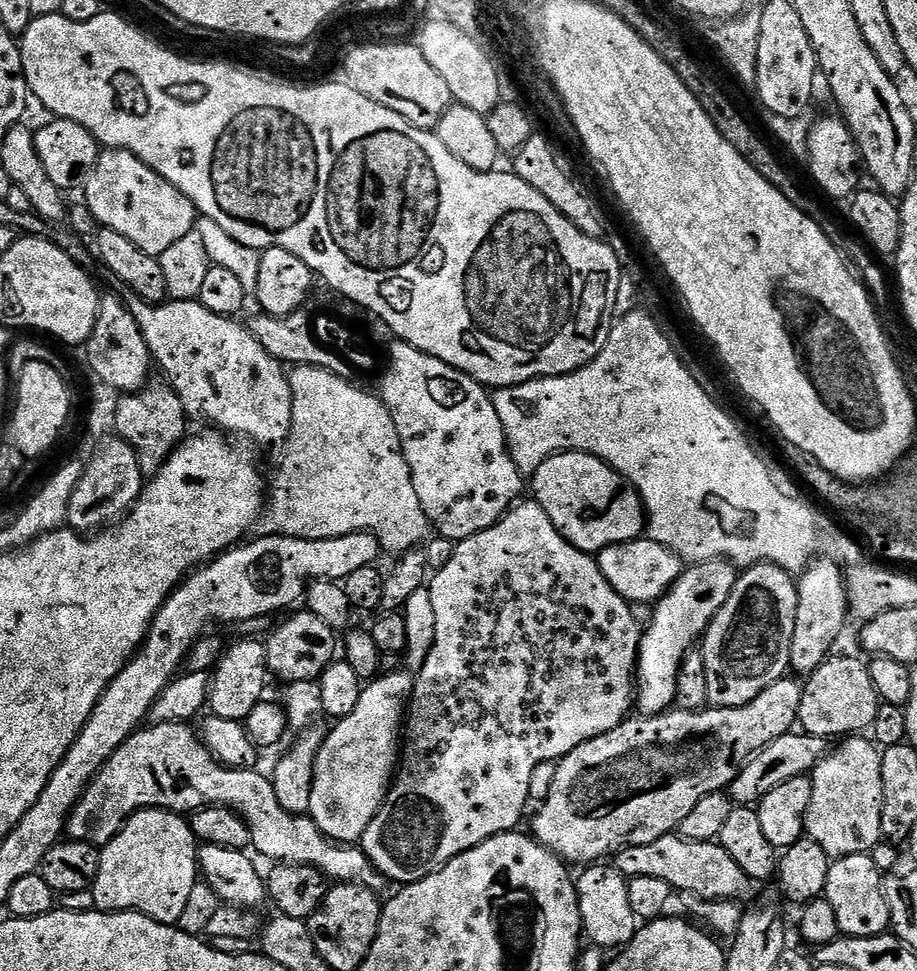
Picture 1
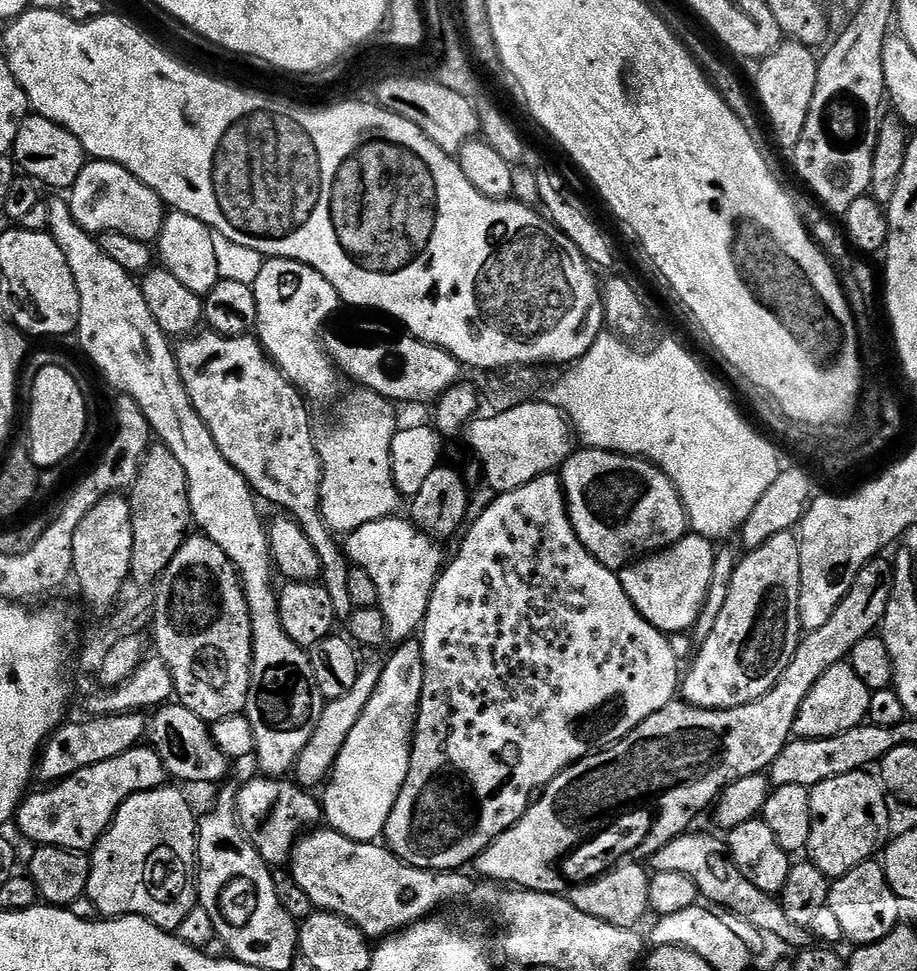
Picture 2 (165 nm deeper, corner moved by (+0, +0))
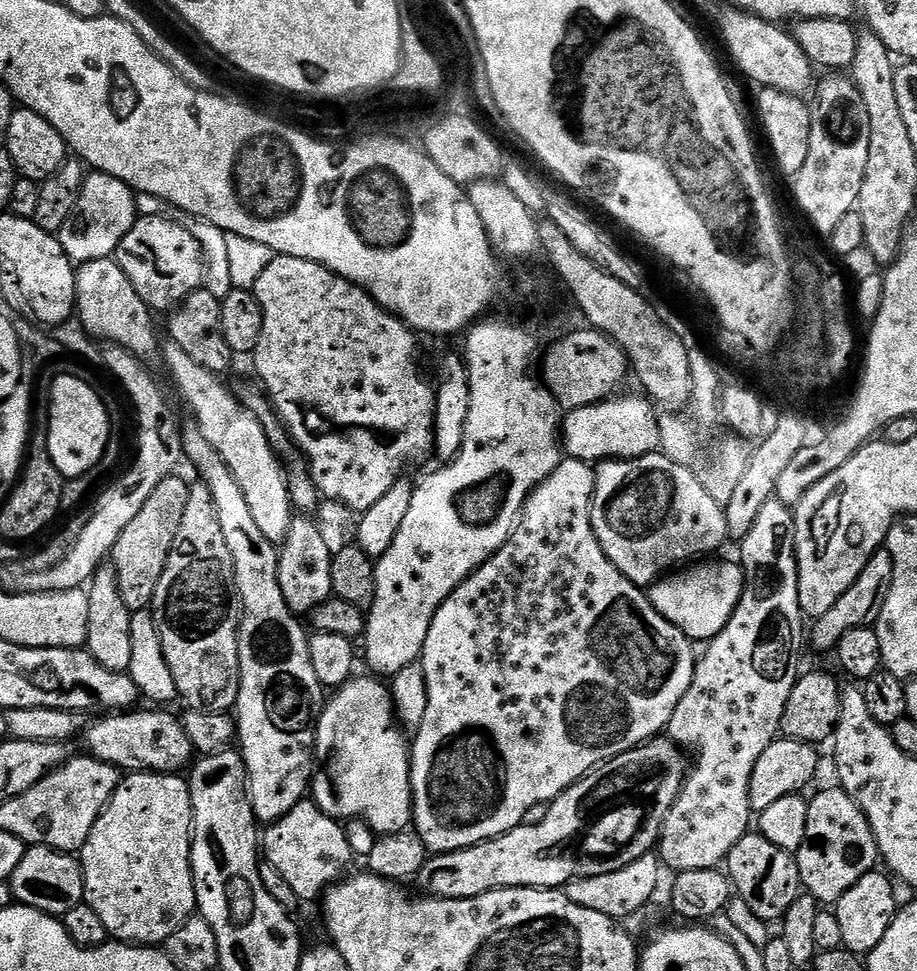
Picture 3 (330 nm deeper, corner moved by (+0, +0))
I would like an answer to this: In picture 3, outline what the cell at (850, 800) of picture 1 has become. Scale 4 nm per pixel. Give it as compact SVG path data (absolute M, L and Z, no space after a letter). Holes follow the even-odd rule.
M839 786L828 788L808 800L806 838L802 838L802 846L794 855L803 891L824 906L835 905L842 894L846 894L858 878L873 871L881 859L866 814L862 814L854 798Z

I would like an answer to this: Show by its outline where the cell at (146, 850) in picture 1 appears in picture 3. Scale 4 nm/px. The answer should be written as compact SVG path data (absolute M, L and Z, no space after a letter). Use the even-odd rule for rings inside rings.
M134 772L125 775L114 790L114 794L98 818L98 822L94 822L83 848L78 853L78 859L80 869L84 871L84 903L90 906L90 910L97 912L99 920L106 926L109 937L113 941L126 944L163 945L174 934L174 930L178 930L187 920L192 919L197 911L196 891L192 877L192 795L188 789L188 780L180 774L163 772Z

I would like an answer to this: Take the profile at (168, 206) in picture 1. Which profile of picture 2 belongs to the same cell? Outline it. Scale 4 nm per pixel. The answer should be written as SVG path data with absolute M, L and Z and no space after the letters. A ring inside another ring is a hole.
M89 159L85 163L82 174L72 183L67 201L78 226L86 231L93 234L117 232L145 242L157 239L166 215L166 205L159 194L134 178L130 170L105 160Z

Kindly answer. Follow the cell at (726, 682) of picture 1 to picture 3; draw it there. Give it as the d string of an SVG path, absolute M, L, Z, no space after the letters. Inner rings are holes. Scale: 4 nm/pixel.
M775 498L768 500L758 511L758 518L754 519L754 526L751 527L750 532L746 534L744 540L739 541L738 548L740 548L738 560L744 570L744 593L730 618L730 622L726 622L724 629L713 640L707 641L705 648L708 649L702 652L702 655L696 661L696 669L694 670L694 678L690 682L690 690L686 690L686 694L682 694L682 702L678 702L678 706L674 710L666 729L667 739L674 741L675 744L680 745L681 749L687 750L689 753L691 753L690 751L696 752L696 768L689 767L687 769L684 782L680 786L678 798L674 802L674 806L670 806L670 814L666 814L664 824L660 827L658 855L661 865L667 871L669 868L672 874L679 874L686 870L720 868L727 861L730 850L734 850L734 845L750 830L751 824L748 823L751 820L753 823L754 820L752 803L750 802L750 774L754 774L754 762L758 762L758 758L762 758L762 750L766 750L766 746L770 746L772 741L781 735L780 723L782 722L782 714L786 710L786 702L790 702L790 690L794 690L796 681L802 675L800 651L803 650L804 644L806 648L806 624L804 628L806 617L800 611L800 599L798 598L796 518L793 509L789 505L783 504L781 500Z

